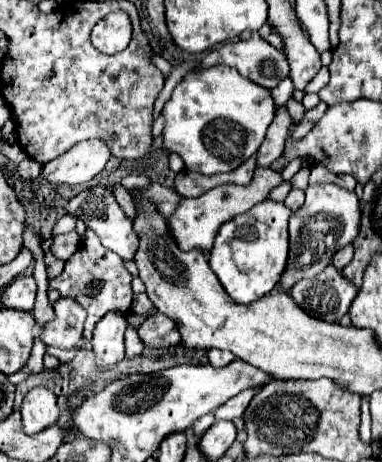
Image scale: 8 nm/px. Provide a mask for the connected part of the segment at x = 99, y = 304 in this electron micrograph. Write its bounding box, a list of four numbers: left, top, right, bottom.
[46,228,132,362]

